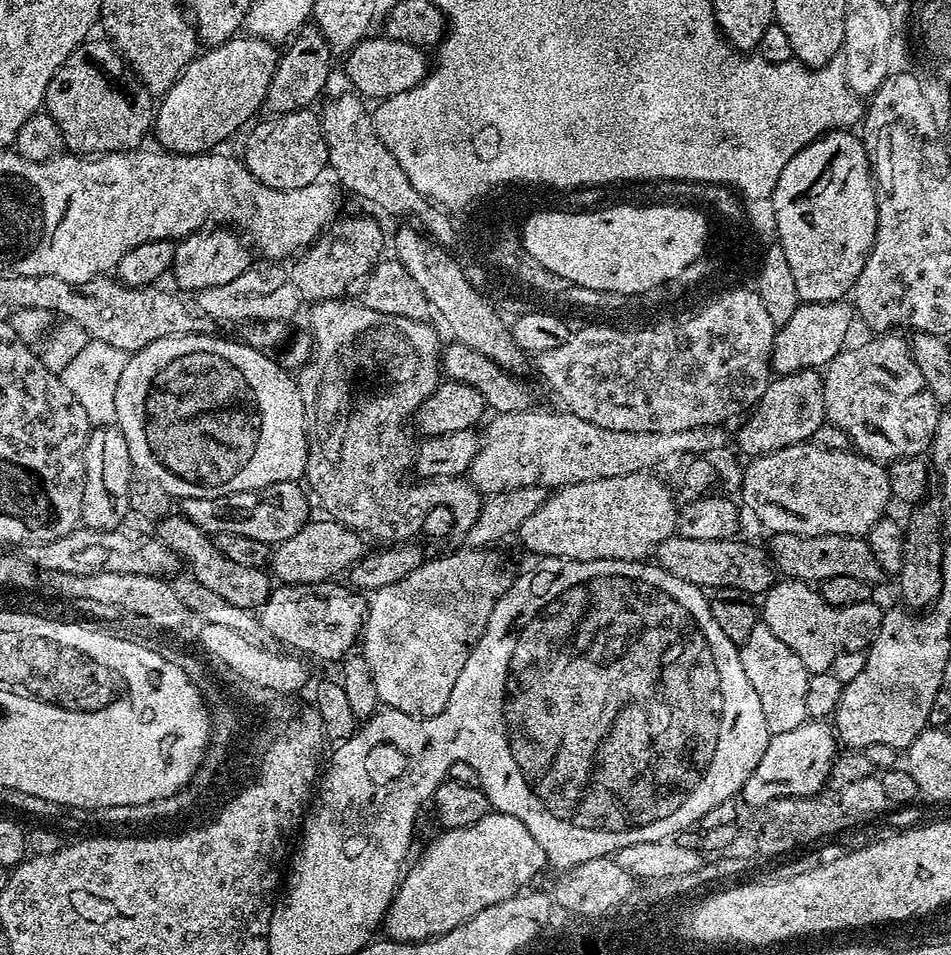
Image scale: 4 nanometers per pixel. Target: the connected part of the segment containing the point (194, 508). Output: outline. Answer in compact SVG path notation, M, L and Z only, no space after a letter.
M284 492L281 496L268 496L265 500L256 500L253 504L236 504L240 502L229 502L227 499L207 500L206 498L184 498L179 501L178 512L185 521L193 523L194 526L209 534L223 534L225 536L248 536L257 542L269 546L277 546L294 538L302 532L309 524L308 500L300 492Z

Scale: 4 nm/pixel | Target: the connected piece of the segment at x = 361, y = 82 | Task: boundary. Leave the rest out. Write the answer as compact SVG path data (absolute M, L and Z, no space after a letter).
M376 34L361 41L347 55L348 80L365 101L391 101L419 87L430 76L430 60L428 64L424 56L427 56L425 49L415 48L413 44L406 44L401 40L390 40L384 34Z

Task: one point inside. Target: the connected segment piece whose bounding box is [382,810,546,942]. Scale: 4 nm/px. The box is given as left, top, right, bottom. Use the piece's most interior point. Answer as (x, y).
(465, 870)

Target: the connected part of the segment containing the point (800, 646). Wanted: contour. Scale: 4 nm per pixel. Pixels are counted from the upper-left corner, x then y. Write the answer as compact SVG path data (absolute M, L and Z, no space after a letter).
M778 582L763 597L762 620L779 640L786 642L808 667L809 673L827 672L843 652L867 649L884 624L885 609L876 602L858 602L858 606L835 608L821 598L819 591L796 582Z

